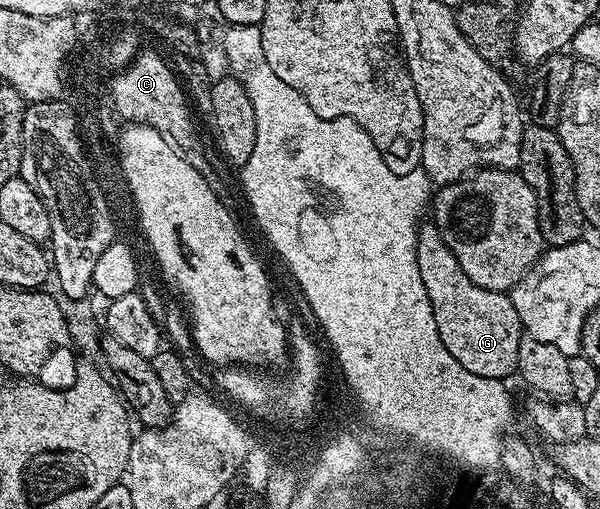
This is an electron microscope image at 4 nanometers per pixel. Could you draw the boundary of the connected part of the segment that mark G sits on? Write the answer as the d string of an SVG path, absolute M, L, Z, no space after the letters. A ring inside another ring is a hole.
M434 223L420 226L418 243L418 272L422 275L422 283L426 283L426 295L430 295L430 307L434 311L434 323L438 323L438 335L466 367L466 371L474 371L474 375L508 379L517 372L518 347L522 330L518 311L514 311L514 303L508 293L486 291L486 287L478 287L458 267L458 259L444 245L442 235Z

